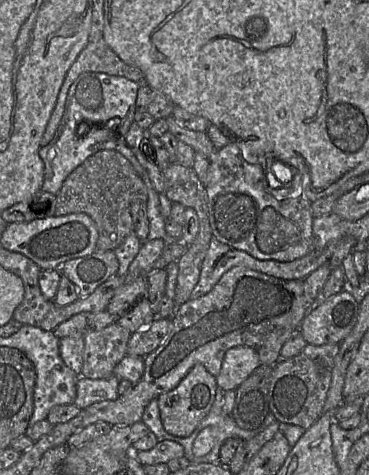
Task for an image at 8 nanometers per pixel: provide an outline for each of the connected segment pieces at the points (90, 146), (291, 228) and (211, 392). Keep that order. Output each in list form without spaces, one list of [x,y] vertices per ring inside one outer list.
[[[85,72],[69,88],[62,120],[55,137],[47,146],[41,146],[39,156],[44,163],[42,190],[56,196],[66,177],[86,159],[100,150],[115,149],[129,161],[147,188],[148,239],[162,239],[165,245],[179,239],[170,238],[165,231],[165,219],[159,208],[159,193],[151,184],[145,169],[139,164],[125,140],[134,122],[136,98],[141,83],[105,73]]]
[[[271,207],[264,208],[257,220],[255,241],[263,253],[274,253],[300,240],[299,227]]]
[[[195,365],[173,390],[157,397],[164,429],[173,436],[190,436],[209,413],[215,401],[216,389],[215,377],[203,365]]]

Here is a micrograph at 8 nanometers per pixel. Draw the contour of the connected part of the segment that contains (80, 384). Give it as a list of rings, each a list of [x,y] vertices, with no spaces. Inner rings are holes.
[[[114,374],[106,379],[79,376],[76,384],[77,395],[73,404],[79,409],[84,409],[97,402],[117,399],[120,380]]]

